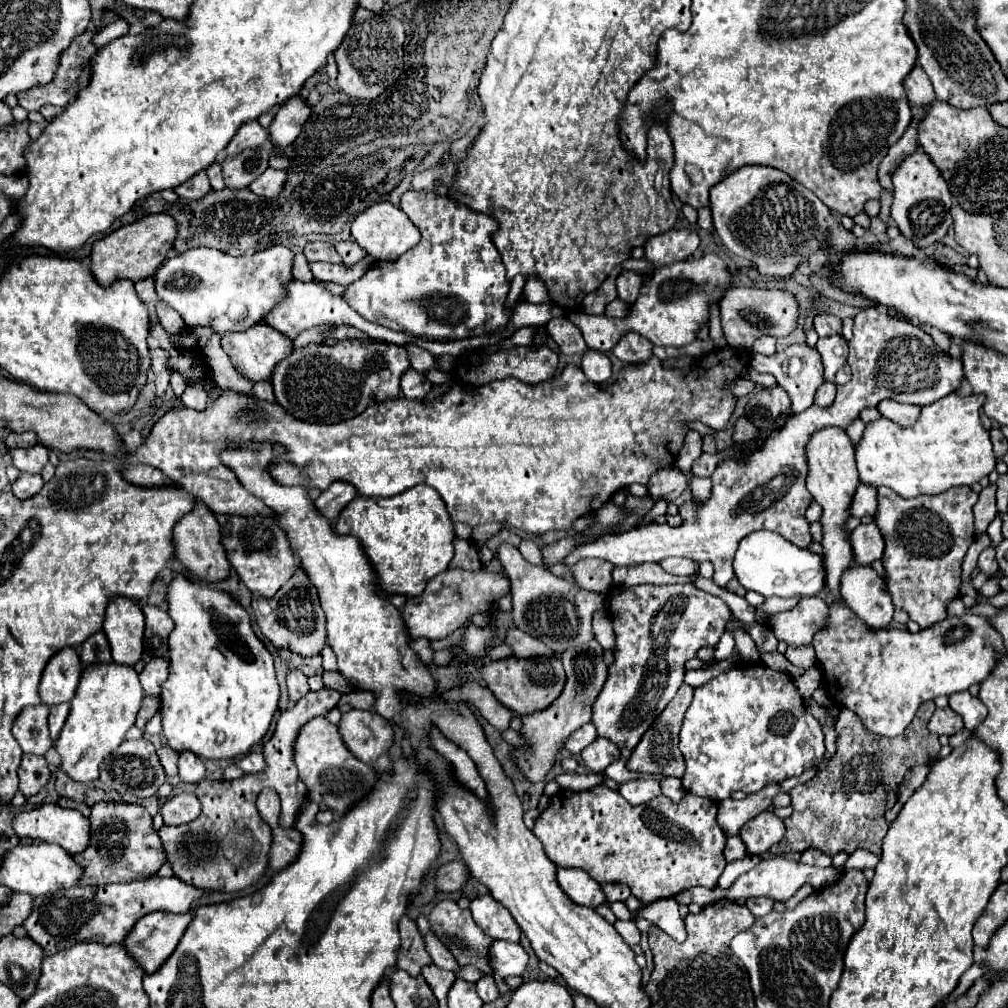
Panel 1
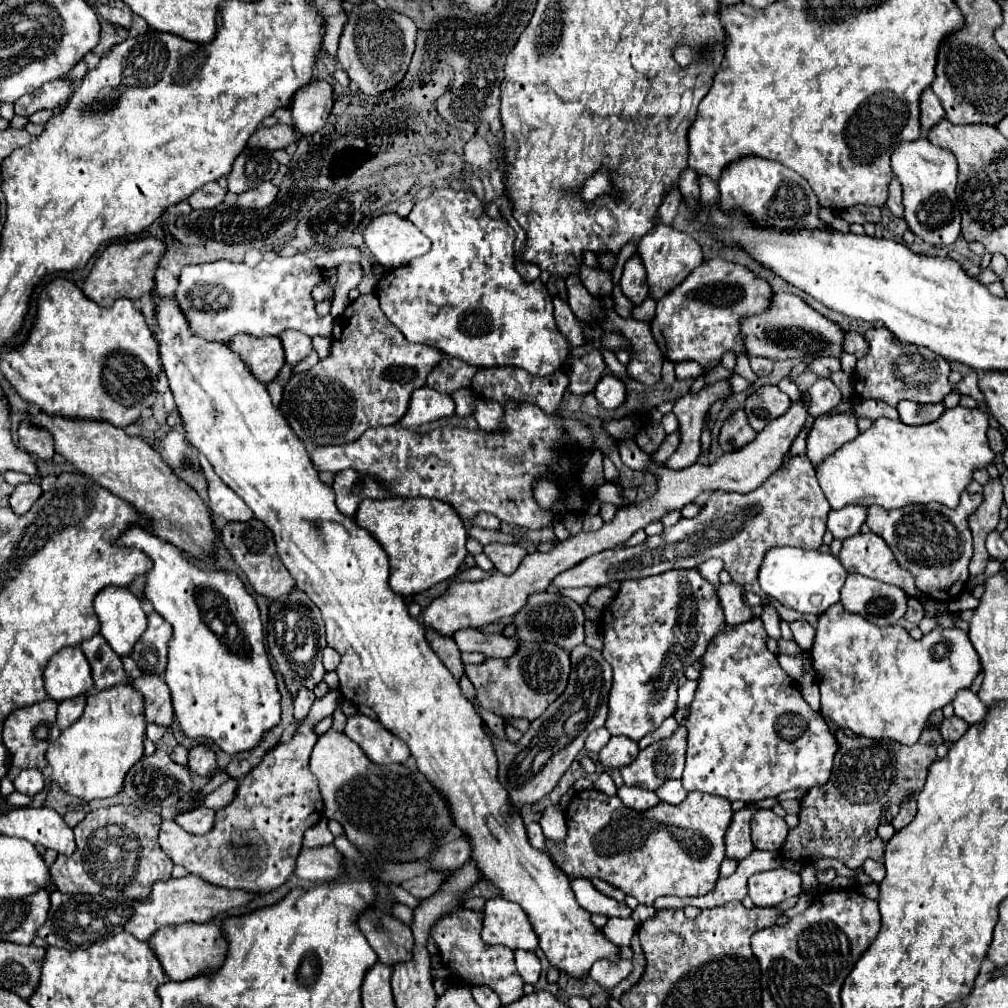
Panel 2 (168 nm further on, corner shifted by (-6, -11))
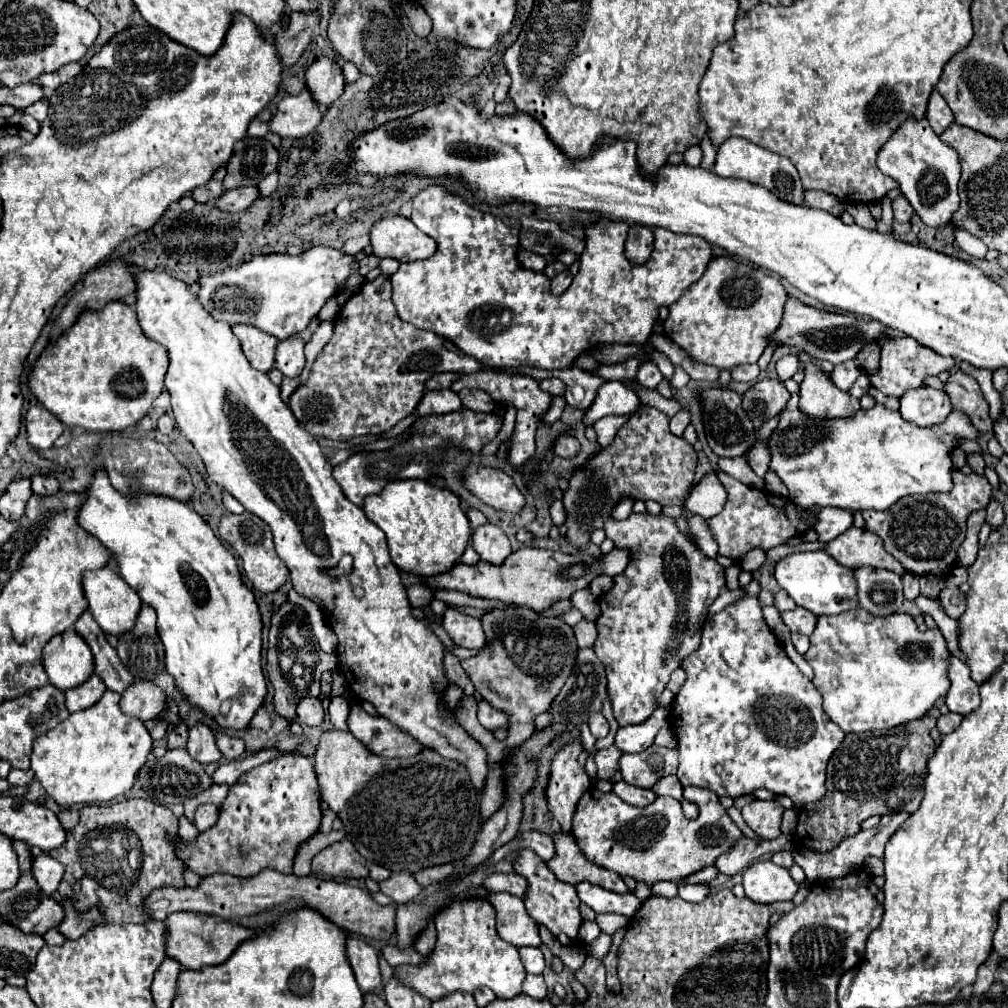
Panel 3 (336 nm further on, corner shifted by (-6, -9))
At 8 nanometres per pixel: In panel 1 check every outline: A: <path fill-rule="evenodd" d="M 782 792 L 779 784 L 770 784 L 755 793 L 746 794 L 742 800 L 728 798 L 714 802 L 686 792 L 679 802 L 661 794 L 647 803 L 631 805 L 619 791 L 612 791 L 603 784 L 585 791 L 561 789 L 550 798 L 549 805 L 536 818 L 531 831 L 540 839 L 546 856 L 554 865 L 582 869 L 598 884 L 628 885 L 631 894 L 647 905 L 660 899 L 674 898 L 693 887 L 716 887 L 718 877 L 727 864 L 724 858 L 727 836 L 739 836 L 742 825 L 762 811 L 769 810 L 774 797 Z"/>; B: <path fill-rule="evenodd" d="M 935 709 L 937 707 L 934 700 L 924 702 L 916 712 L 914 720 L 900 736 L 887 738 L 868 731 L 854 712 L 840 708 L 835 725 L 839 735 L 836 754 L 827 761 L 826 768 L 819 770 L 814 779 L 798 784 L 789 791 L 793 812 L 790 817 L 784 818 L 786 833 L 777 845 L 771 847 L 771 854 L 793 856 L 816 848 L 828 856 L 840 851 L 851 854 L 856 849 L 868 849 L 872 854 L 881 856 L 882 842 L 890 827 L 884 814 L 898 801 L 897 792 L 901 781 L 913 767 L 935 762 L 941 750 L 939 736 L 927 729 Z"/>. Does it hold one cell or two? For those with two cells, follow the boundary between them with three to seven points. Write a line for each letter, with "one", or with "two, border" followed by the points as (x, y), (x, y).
A: two, border (717, 802), (717, 824), (727, 835)
B: one

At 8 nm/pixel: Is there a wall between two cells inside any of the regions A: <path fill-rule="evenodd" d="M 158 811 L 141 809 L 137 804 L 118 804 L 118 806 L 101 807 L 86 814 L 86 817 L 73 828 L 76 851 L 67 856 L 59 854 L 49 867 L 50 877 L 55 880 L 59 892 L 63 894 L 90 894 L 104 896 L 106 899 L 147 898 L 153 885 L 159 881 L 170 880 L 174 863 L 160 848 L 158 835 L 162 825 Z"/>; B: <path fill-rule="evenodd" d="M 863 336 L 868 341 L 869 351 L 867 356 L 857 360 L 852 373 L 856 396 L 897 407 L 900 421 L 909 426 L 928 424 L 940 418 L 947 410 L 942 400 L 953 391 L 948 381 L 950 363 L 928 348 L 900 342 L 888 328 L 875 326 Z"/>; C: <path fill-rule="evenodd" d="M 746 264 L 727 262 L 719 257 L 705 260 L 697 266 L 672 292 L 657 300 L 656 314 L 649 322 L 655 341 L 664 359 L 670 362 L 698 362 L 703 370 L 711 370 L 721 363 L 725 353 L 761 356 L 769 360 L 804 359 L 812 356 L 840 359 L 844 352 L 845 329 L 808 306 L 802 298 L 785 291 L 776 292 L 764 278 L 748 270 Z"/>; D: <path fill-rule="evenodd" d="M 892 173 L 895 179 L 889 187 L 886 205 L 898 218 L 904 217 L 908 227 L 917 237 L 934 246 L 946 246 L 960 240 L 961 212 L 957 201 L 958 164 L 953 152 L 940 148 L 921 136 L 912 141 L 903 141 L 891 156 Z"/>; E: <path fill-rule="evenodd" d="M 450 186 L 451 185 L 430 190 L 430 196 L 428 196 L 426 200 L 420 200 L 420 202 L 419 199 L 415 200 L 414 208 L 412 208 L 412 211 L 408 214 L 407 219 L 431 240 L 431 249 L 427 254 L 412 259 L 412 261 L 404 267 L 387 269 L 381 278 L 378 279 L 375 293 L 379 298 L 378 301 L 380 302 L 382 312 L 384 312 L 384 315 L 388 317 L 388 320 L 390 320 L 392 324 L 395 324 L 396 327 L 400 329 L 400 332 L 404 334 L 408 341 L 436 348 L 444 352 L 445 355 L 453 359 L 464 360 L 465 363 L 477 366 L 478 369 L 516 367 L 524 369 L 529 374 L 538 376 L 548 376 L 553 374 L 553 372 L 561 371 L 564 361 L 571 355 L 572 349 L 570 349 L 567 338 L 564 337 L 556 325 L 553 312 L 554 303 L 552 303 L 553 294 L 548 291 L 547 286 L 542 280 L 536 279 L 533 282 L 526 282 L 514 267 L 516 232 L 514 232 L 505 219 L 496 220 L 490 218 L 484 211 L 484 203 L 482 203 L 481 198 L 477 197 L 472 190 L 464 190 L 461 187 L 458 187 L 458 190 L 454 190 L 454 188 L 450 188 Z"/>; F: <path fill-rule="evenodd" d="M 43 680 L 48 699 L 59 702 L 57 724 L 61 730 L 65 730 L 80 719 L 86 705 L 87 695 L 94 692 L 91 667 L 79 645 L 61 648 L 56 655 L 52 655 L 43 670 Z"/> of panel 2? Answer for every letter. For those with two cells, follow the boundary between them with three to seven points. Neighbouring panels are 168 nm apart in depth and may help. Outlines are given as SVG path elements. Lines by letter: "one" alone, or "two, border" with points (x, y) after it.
A: one
B: two, border (941, 403), (919, 403), (912, 399), (903, 399), (897, 406)
C: two, border (776, 292), (764, 312), (750, 315), (740, 323), (740, 333), (747, 354)
D: two, border (894, 179), (900, 184), (902, 191), (904, 216)
E: one
F: two, border (87, 694), (76, 695), (59, 702)

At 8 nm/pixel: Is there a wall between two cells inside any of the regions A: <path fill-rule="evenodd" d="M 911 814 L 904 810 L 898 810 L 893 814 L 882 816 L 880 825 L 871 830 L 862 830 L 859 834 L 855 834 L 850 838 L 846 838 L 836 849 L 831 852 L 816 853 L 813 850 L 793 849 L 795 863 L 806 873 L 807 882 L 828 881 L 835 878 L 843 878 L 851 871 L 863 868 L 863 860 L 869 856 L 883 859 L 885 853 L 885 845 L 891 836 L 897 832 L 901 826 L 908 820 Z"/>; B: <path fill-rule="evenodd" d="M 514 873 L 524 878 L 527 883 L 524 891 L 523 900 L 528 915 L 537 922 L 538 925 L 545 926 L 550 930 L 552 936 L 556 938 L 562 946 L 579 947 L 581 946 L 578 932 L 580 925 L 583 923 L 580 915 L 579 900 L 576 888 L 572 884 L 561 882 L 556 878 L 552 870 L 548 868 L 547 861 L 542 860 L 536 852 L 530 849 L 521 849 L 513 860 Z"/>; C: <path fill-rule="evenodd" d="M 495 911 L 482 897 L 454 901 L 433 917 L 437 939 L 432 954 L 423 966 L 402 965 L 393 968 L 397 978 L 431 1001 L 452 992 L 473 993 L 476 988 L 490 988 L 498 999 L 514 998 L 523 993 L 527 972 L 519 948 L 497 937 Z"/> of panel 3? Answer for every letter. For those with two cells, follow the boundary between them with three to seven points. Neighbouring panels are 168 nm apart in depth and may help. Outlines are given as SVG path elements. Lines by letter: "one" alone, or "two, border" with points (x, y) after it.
A: one
B: one
C: one

